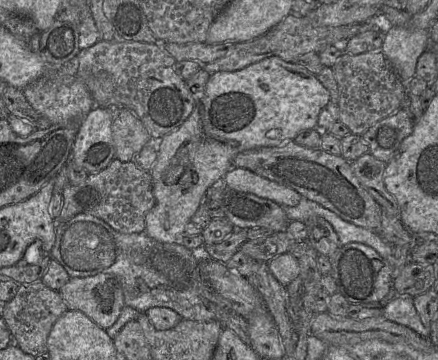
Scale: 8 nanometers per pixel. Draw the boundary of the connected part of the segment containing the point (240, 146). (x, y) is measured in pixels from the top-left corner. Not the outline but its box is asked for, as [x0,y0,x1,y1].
[144,56,329,242]

